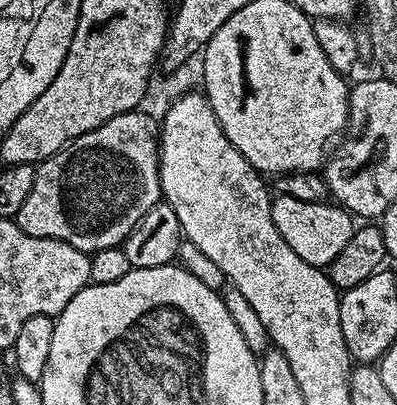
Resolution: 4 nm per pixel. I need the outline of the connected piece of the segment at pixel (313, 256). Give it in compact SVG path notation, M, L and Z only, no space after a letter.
M277 195L271 202L271 217L275 221L275 229L279 229L279 237L303 257L312 267L328 268L330 263L343 253L347 241L351 241L355 230L354 216L344 207L326 201L299 201L299 197Z

